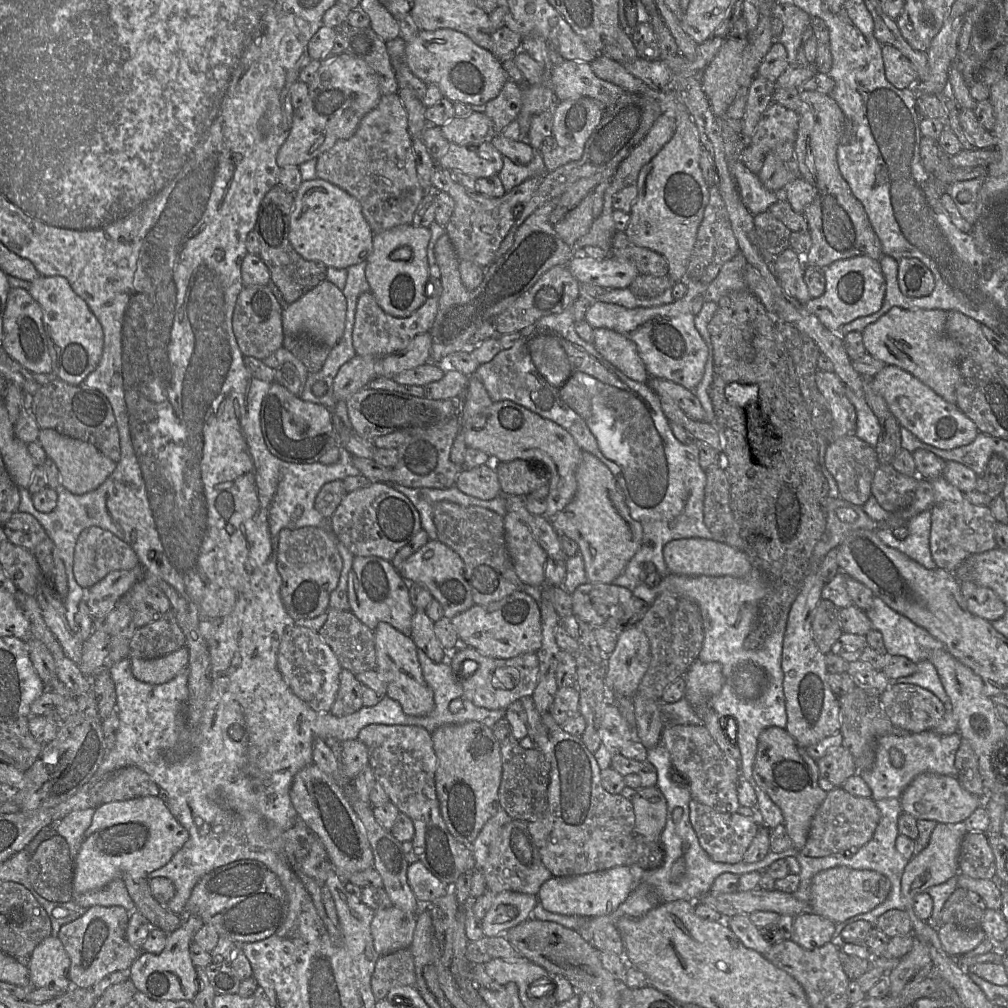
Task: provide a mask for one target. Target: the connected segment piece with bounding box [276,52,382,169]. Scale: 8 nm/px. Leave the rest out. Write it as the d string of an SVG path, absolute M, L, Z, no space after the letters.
M348 52L323 58L321 66L308 84L306 100L294 112L289 135L277 154L277 165L281 169L299 166L318 158L338 141L350 138L362 118L377 106L381 97L377 76L365 61Z

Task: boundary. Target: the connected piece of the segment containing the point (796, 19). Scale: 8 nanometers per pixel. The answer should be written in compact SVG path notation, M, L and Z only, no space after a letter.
M775 3L771 13L772 18L779 19L783 24L782 33L774 42L779 42L785 47L788 63L794 63L799 47L804 46L802 37L805 30L811 26L812 18L790 4Z

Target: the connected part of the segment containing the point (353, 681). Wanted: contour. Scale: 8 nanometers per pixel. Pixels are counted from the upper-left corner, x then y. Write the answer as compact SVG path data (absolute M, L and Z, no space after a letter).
M342 668L339 689L330 713L334 716L343 717L357 712L363 706L361 682L351 671Z

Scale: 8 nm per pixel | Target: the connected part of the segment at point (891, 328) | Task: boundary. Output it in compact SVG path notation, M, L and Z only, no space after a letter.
M892 307L876 322L865 327L862 341L867 354L886 365L905 370L946 402L956 405L961 350L945 333L946 318L947 312L944 310Z

